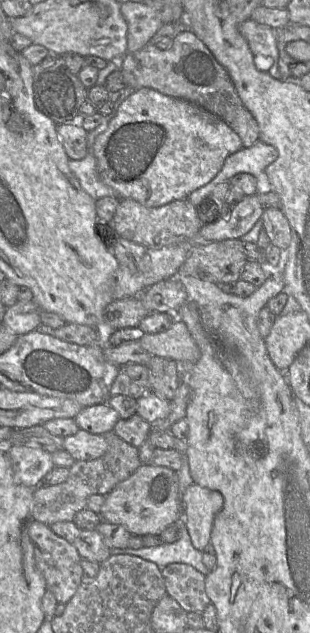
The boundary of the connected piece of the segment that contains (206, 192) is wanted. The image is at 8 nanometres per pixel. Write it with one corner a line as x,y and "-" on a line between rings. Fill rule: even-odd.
258,140
251,147
242,147
239,151
229,155
219,173
206,185
196,189
186,198
192,205
196,206
203,199
209,197
213,189
222,182
228,182
238,173
249,173
260,179
261,188
264,187
264,171
276,160
277,149
269,144

